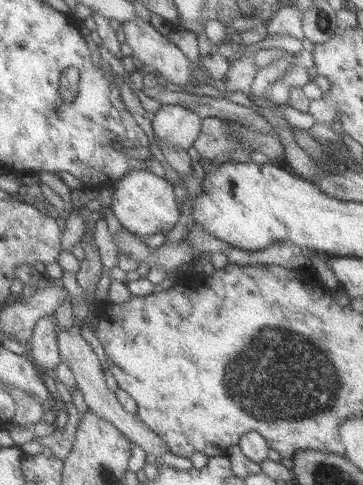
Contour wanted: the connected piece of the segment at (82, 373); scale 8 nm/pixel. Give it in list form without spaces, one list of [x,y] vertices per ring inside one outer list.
[[[59,327],[58,345],[61,353],[61,362],[71,369],[75,378],[75,384],[82,395],[84,395],[89,412],[98,416],[101,420],[112,424],[130,441],[133,441],[134,445],[141,448],[145,454],[154,454],[156,459],[161,460],[165,452],[168,451],[166,444],[164,444],[154,432],[148,430],[135,415],[130,415],[128,412],[125,412],[124,408],[117,402],[115,394],[110,391],[110,389],[106,387],[106,383],[104,383],[104,375],[100,367],[100,362],[96,354],[92,352],[90,344],[88,344],[77,331],[64,330]]]

